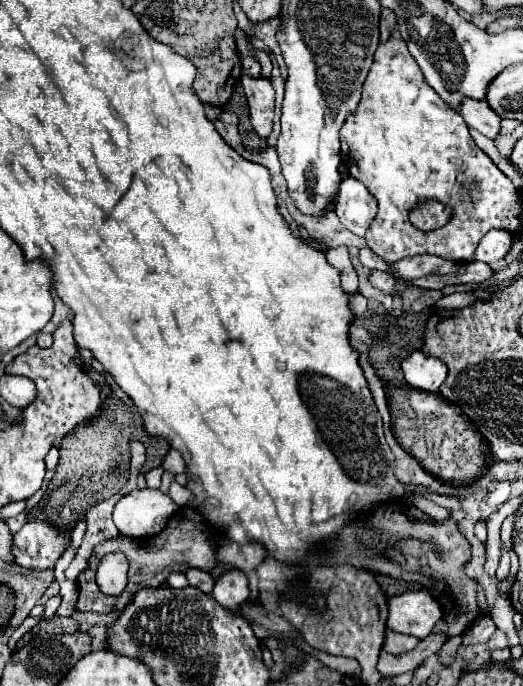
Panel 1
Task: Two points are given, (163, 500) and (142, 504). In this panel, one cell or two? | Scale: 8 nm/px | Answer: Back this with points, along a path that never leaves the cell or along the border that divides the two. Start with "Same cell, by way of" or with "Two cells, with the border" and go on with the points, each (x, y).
Same cell, by way of (153, 500)

